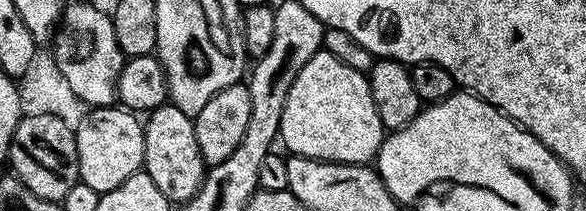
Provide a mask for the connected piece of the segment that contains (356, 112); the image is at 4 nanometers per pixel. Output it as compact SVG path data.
M324 48L295 76L287 104L283 108L280 141L285 141L288 153L302 158L317 158L321 162L369 164L376 159L387 131L379 120L375 100L371 96L368 77L355 68L347 68L343 60L335 60Z

